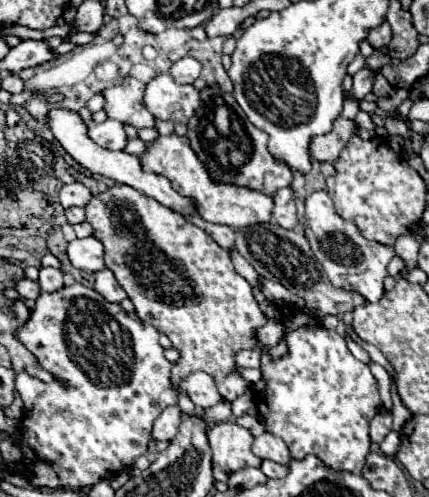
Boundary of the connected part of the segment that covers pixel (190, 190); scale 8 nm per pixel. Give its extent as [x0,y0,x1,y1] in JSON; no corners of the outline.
[141,133,273,229]

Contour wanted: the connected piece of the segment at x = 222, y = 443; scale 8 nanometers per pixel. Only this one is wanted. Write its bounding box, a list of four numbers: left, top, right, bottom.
[207,423,261,471]

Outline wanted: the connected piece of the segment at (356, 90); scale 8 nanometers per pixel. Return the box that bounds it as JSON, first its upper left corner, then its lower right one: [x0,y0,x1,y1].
[351,69,373,101]

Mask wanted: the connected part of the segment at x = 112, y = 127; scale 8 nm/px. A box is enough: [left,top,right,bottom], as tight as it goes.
[89,119,127,151]

